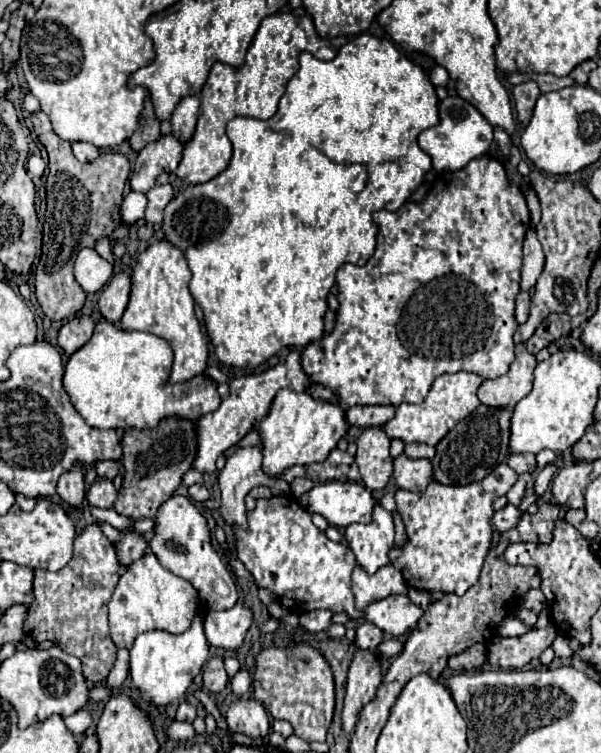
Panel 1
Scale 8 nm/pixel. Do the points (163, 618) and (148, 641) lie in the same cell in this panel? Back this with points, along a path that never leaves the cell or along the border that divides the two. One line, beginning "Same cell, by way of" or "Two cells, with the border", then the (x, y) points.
Two cells, with the border (130, 649), (134, 645), (134, 640), (138, 637), (138, 634), (142, 634), (142, 632), (167, 630), (172, 634), (177, 634)

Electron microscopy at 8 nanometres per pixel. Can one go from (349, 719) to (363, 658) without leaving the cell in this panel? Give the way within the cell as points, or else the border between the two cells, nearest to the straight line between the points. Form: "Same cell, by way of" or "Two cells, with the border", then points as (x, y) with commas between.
Same cell, by way of (351, 699)

